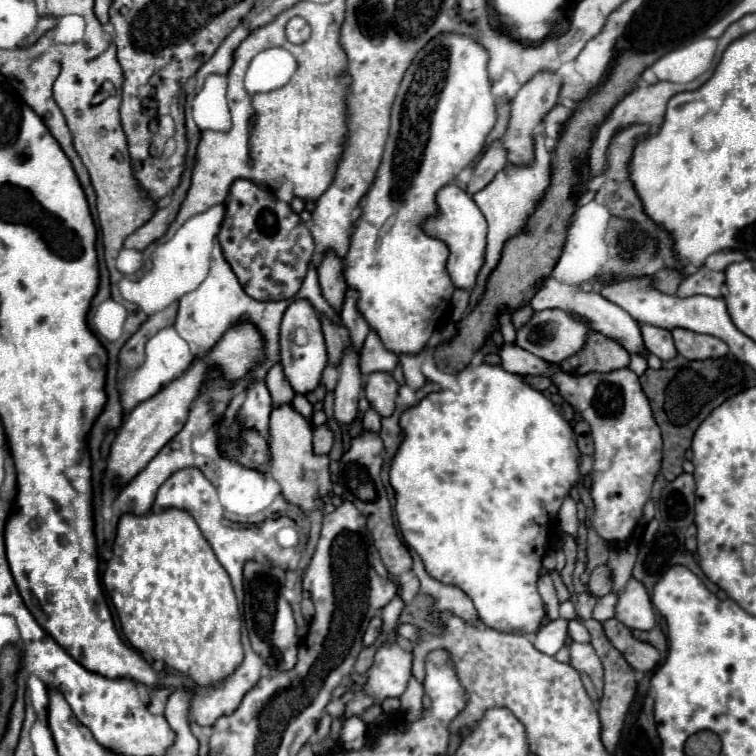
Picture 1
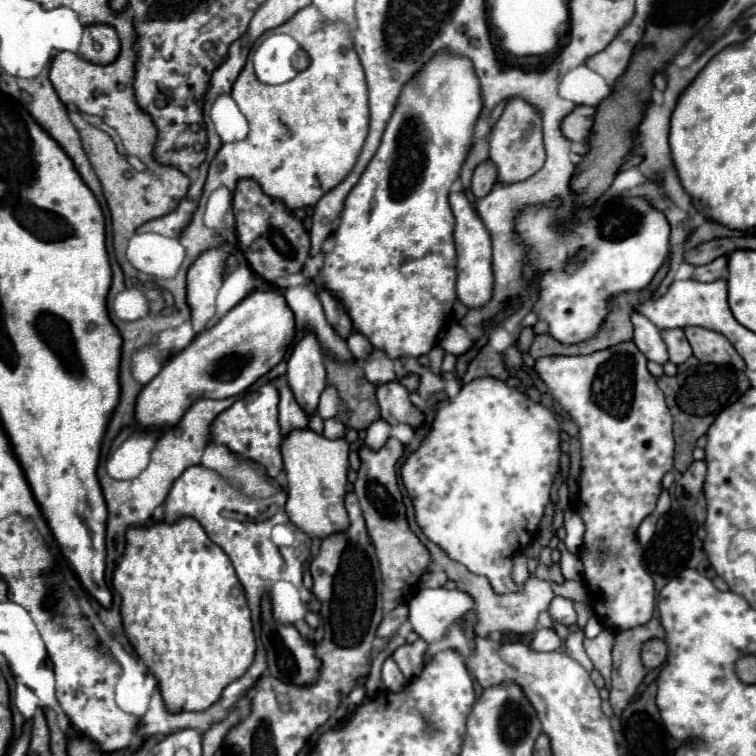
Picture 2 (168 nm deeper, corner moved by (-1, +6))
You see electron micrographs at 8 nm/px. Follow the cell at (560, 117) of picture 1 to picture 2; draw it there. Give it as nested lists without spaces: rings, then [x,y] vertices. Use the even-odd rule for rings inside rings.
[[[577,106],[573,112],[569,112],[561,120],[563,136],[571,142],[585,142],[589,130],[591,130],[593,114],[595,114],[595,108],[591,108],[591,106]]]

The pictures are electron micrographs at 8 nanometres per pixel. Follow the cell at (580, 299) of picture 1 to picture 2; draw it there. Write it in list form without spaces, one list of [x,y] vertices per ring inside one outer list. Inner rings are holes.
[[[631,312],[631,322],[633,322],[633,328],[635,328],[635,334],[633,334],[633,342],[635,346],[653,362],[667,362],[667,348],[665,348],[665,342],[661,338],[661,330],[651,322],[647,320],[643,314],[639,312]]]

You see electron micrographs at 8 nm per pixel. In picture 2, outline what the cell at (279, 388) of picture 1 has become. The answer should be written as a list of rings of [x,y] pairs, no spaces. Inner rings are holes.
[[[283,376],[277,380],[277,390],[279,390],[279,424],[281,424],[281,432],[287,434],[295,428],[307,428],[307,414],[297,404],[297,400],[295,400],[295,396],[293,396],[291,388],[287,386]]]

